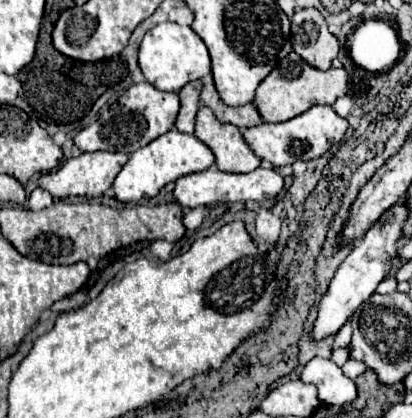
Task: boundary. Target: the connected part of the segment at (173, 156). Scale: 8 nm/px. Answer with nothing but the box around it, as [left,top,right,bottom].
[113,128,215,202]

